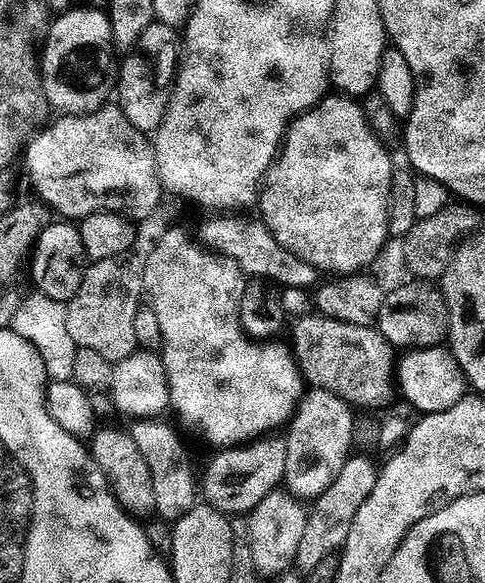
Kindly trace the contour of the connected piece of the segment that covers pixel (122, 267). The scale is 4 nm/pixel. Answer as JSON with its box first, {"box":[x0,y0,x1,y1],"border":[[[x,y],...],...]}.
{"box":[66,256,144,363],"border":[[[134,256],[100,258],[87,265],[82,271],[76,296],[66,303],[68,333],[72,335],[75,346],[92,348],[100,352],[104,360],[113,363],[124,360],[124,356],[138,349],[135,317],[138,307],[144,302],[142,267],[143,263],[139,259],[137,262]]]}

